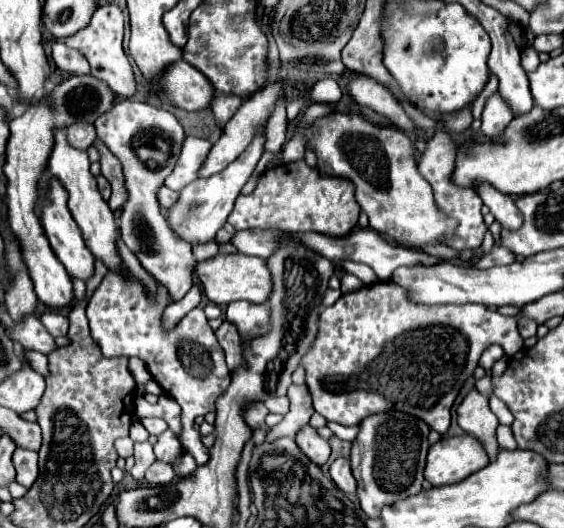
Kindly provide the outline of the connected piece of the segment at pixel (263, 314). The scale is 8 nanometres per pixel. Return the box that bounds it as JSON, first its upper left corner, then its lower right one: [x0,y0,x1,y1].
[226,302,272,342]

